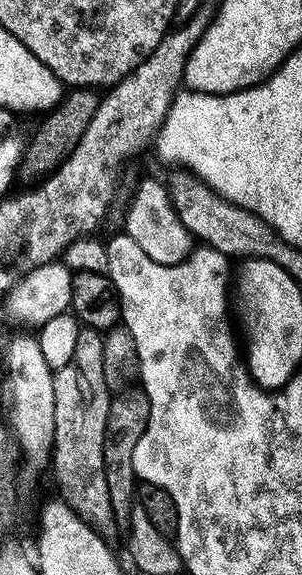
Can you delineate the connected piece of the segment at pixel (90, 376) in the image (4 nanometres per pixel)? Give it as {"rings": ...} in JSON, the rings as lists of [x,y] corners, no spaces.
{"rings":[[[82,328],[77,334],[73,358],[54,372],[55,448],[51,465],[55,473],[77,473],[85,465],[85,453],[91,453],[91,473],[99,467],[99,449],[105,449],[111,400],[110,389],[104,382],[103,349],[102,334],[94,328]]]}

